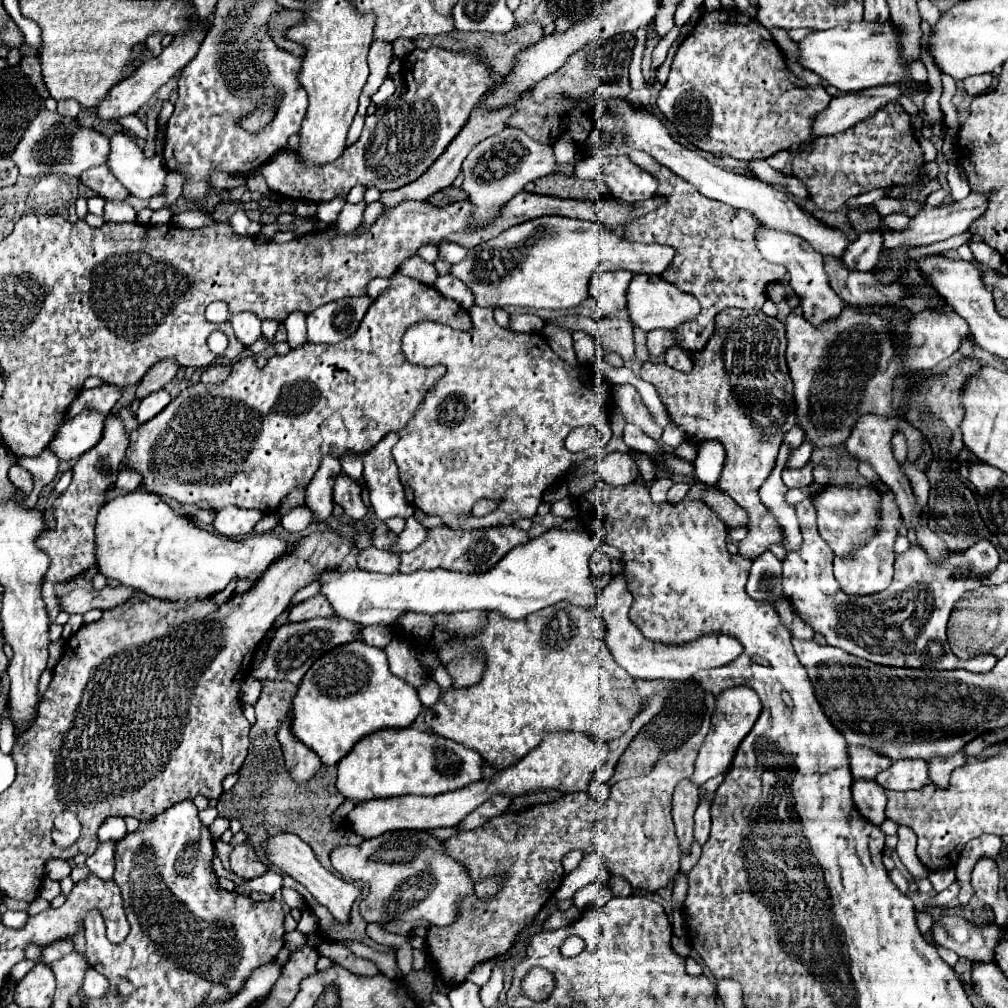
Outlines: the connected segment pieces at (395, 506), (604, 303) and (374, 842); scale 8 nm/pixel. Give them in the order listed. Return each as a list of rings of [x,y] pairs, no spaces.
[[[387,434],[371,452],[363,456],[363,480],[369,490],[371,506],[381,522],[393,516],[411,518],[415,514],[415,508],[407,504],[403,496],[403,486],[399,482],[397,464],[391,456],[391,448],[397,442],[397,434]]]
[[[627,270],[597,272],[591,276],[589,295],[596,300],[597,312],[603,317],[613,310],[623,310],[627,304],[627,286],[633,274]]]
[[[395,830],[371,840],[363,840],[359,846],[339,846],[331,852],[329,858],[331,866],[345,880],[359,880],[365,886],[365,898],[361,900],[359,910],[367,922],[375,924],[425,920],[433,926],[447,926],[457,916],[455,910],[459,896],[473,892],[473,882],[467,876],[469,872],[461,864],[451,860],[451,856],[443,852],[443,844],[425,830]]]

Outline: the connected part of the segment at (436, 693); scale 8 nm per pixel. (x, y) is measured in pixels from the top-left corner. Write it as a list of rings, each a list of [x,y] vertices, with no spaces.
[[[429,678],[427,684],[423,684],[421,688],[417,688],[417,694],[419,694],[419,700],[423,702],[423,706],[429,708],[429,706],[433,706],[439,700],[441,688],[439,688],[439,684],[433,678]]]

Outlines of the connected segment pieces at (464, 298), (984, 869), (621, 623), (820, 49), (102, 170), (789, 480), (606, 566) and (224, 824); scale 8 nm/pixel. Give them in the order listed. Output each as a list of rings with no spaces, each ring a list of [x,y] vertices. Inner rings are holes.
[[[447,274],[447,276],[439,276],[433,286],[441,292],[441,296],[449,296],[449,298],[457,300],[463,308],[469,310],[473,306],[473,292],[461,280]]]
[[[981,858],[971,874],[971,884],[975,888],[975,896],[989,904],[999,892],[999,872],[993,858]]]
[[[617,574],[605,586],[605,590],[599,596],[601,596],[599,614],[607,626],[605,642],[613,654],[615,662],[635,678],[643,678],[643,680],[657,680],[657,678],[689,680],[695,672],[719,668],[723,664],[735,660],[743,652],[743,646],[737,640],[733,640],[731,636],[719,636],[719,634],[703,636],[703,638],[699,638],[691,644],[683,644],[683,646],[663,646],[663,644],[655,644],[655,642],[643,638],[639,628],[627,616],[629,606],[633,602],[633,596],[627,590],[627,580],[623,574]]]
[[[851,22],[839,24],[829,30],[815,30],[797,42],[799,50],[799,64],[805,70],[819,74],[831,86],[839,88],[841,92],[857,92],[873,86],[895,84],[903,80],[917,80],[921,84],[929,82],[927,70],[923,62],[911,62],[905,66],[899,46],[899,36],[891,22]]]
[[[107,166],[89,168],[87,172],[83,172],[81,182],[105,200],[125,200],[129,196],[127,188],[117,182],[117,178],[113,176],[113,172]]]
[[[803,468],[803,470],[785,470],[783,472],[783,482],[785,486],[789,488],[803,488],[803,486],[809,486],[811,484],[811,474],[807,474],[809,470]],[[803,472],[803,474],[801,474]]]
[[[595,552],[591,556],[591,560],[589,560],[589,568],[591,568],[591,576],[593,578],[601,578],[601,576],[611,572],[611,560],[603,552]]]
[[[221,816],[215,818],[215,821],[208,827],[213,841],[217,841],[225,830],[229,829],[230,820],[225,820]]]

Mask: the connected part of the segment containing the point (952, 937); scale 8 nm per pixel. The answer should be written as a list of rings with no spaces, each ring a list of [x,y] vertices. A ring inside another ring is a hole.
[[[941,916],[931,928],[931,942],[955,950],[959,956],[971,962],[993,962],[995,944],[999,944],[1001,928],[993,926],[973,926],[961,916]]]

